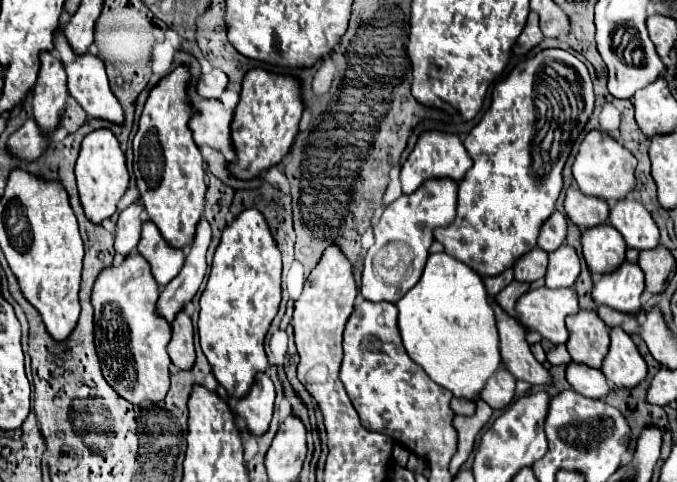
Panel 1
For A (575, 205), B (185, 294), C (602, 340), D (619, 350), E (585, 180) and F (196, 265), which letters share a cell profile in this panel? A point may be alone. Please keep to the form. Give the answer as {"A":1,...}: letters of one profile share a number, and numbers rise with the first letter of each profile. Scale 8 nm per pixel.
{"A":1,"B":2,"C":3,"D":4,"E":5,"F":2}

